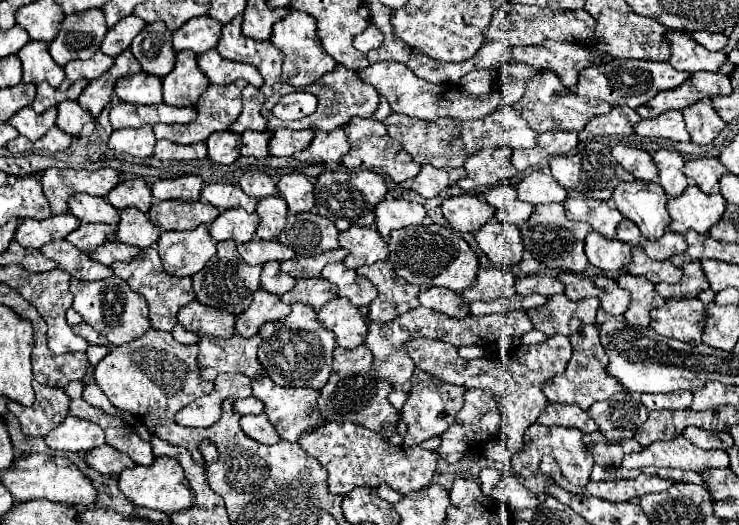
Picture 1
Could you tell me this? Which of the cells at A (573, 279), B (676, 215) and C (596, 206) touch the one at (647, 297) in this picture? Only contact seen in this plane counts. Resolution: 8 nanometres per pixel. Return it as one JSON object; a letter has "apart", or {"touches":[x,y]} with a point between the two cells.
{"A":"apart","B":"apart","C":"apart"}

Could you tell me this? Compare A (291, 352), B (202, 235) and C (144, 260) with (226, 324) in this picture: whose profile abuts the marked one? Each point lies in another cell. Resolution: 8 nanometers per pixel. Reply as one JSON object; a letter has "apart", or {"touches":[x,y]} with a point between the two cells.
{"A":"apart","B":"apart","C":{"touches":[182,307]}}

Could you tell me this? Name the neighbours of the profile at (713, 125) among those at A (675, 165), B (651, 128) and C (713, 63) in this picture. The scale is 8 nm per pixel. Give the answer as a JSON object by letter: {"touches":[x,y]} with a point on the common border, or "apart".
{"A":"apart","B":{"touches":[685,125]},"C":"apart"}

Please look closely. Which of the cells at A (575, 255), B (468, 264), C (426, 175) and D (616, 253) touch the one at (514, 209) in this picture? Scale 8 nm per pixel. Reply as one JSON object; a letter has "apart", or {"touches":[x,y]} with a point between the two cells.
{"A":{"touches":[528,216]},"B":"apart","C":"apart","D":"apart"}

